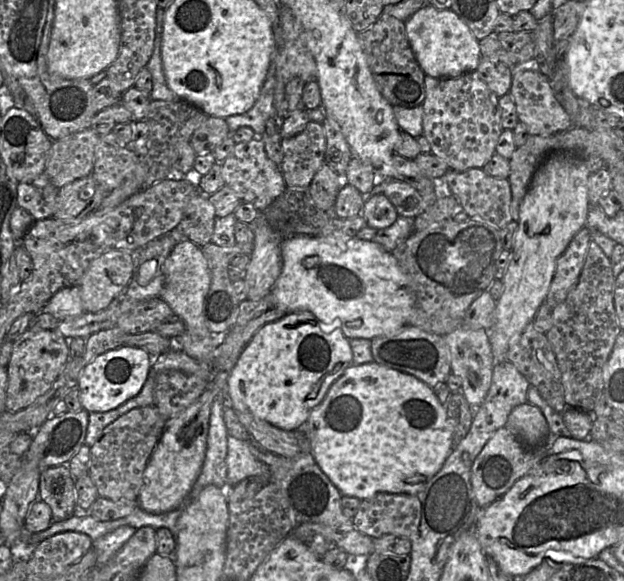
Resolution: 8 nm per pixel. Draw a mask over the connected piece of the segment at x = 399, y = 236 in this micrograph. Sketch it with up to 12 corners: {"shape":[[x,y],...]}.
{"shape":[[414,218],[385,229],[365,227],[356,238],[392,252],[414,233]]}

